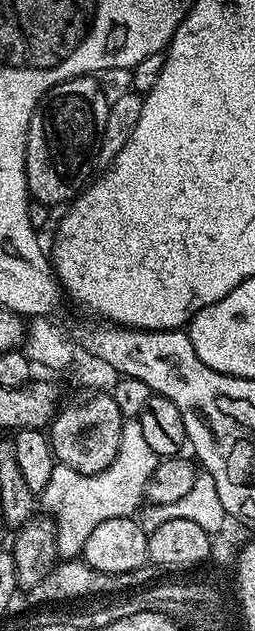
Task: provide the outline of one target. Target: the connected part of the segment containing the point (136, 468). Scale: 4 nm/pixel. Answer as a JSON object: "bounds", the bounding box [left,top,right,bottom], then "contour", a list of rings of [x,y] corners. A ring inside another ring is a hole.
{"bounds":[38,420,157,559],"contour":[[[128,420],[122,428],[118,456],[114,456],[114,464],[110,464],[106,472],[86,476],[82,472],[74,472],[74,468],[57,464],[50,474],[50,484],[46,484],[46,488],[38,495],[42,510],[44,506],[43,513],[55,523],[57,555],[61,559],[79,559],[84,553],[90,532],[94,532],[102,520],[133,517],[140,502],[145,501],[146,484],[150,484],[150,476],[154,476],[157,461],[154,448],[150,448],[150,444],[142,437],[140,421]]]}

